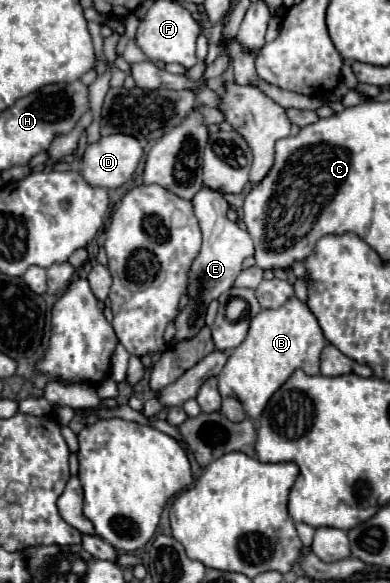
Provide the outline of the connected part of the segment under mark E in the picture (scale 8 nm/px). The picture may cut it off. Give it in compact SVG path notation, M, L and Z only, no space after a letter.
M204 187L204 189L200 189L196 193L192 203L194 203L194 213L196 213L196 217L200 221L204 243L202 243L200 255L194 259L194 265L192 265L190 277L188 277L188 297L190 297L190 303L176 317L176 335L174 335L172 343L170 343L170 347L196 337L196 333L206 325L204 317L206 317L206 309L208 309L210 301L218 299L220 295L224 295L234 285L236 277L242 271L242 261L246 257L254 255L254 241L252 241L252 237L246 231L242 231L236 223L228 221L226 211L228 211L230 205L226 203L222 193L214 193L212 189Z

